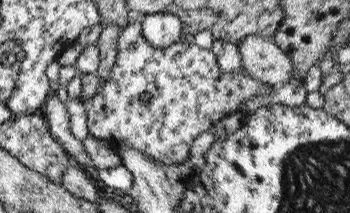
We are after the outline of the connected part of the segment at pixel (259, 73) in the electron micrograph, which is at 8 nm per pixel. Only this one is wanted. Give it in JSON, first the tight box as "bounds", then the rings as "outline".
{"bounds":[236,35,293,87],"outline":[[[247,35],[236,47],[242,70],[260,83],[273,87],[293,80],[290,58],[270,38]]]}

